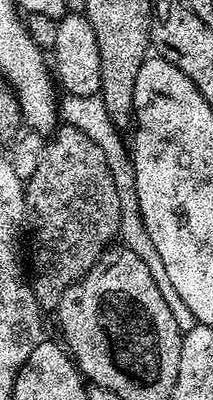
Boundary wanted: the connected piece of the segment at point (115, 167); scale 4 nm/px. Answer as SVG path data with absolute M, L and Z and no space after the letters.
M64 94L61 97L58 110L61 119L72 127L76 127L89 136L94 144L98 144L102 148L103 155L106 156L107 166L110 168L112 179L114 180L116 195L119 198L119 212L117 214L116 228L120 232L121 243L127 246L128 249L142 260L150 270L150 274L154 279L154 284L158 287L158 292L161 293L162 298L166 304L169 305L170 312L173 313L174 320L177 321L178 328L183 334L191 330L196 325L196 317L190 308L186 308L186 304L182 301L182 296L178 295L175 287L170 281L170 276L166 275L165 264L158 254L157 248L154 246L153 240L150 239L149 233L146 232L144 221L141 218L140 205L137 200L136 192L136 178L133 172L130 154L123 135L116 125L113 123L106 111L105 102L99 95L92 95L90 97L74 97L72 94Z

